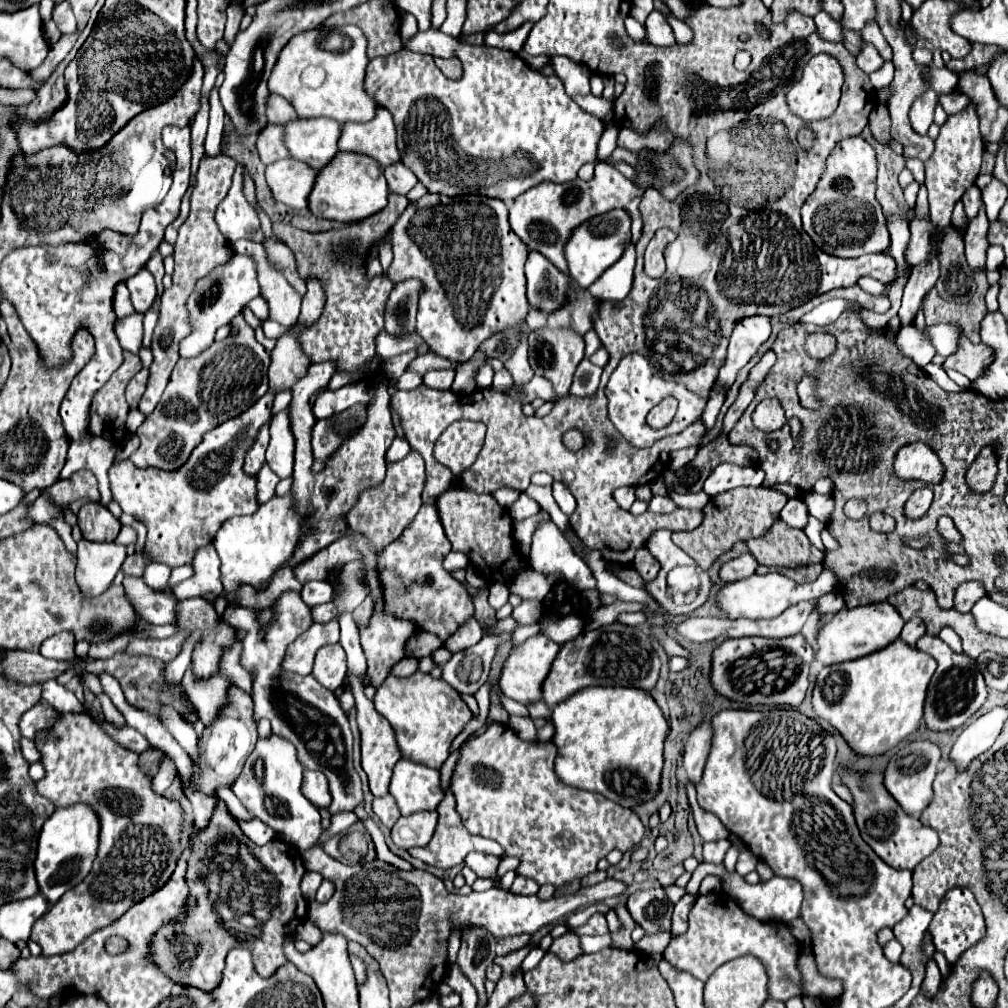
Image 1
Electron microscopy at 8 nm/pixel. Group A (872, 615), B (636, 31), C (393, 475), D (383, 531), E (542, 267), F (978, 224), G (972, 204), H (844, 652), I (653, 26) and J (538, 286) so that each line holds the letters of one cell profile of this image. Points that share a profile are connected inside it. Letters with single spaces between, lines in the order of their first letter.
A H
B
C D
E J
F
G
I

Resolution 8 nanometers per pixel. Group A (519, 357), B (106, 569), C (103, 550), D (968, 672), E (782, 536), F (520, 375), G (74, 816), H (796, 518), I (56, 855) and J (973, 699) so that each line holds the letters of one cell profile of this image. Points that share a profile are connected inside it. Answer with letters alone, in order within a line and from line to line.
A F
B C
D J
E
G I
H

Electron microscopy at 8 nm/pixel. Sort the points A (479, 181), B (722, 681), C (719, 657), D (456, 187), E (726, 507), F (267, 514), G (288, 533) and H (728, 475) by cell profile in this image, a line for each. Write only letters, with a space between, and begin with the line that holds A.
A D
B C
E
F G
H

